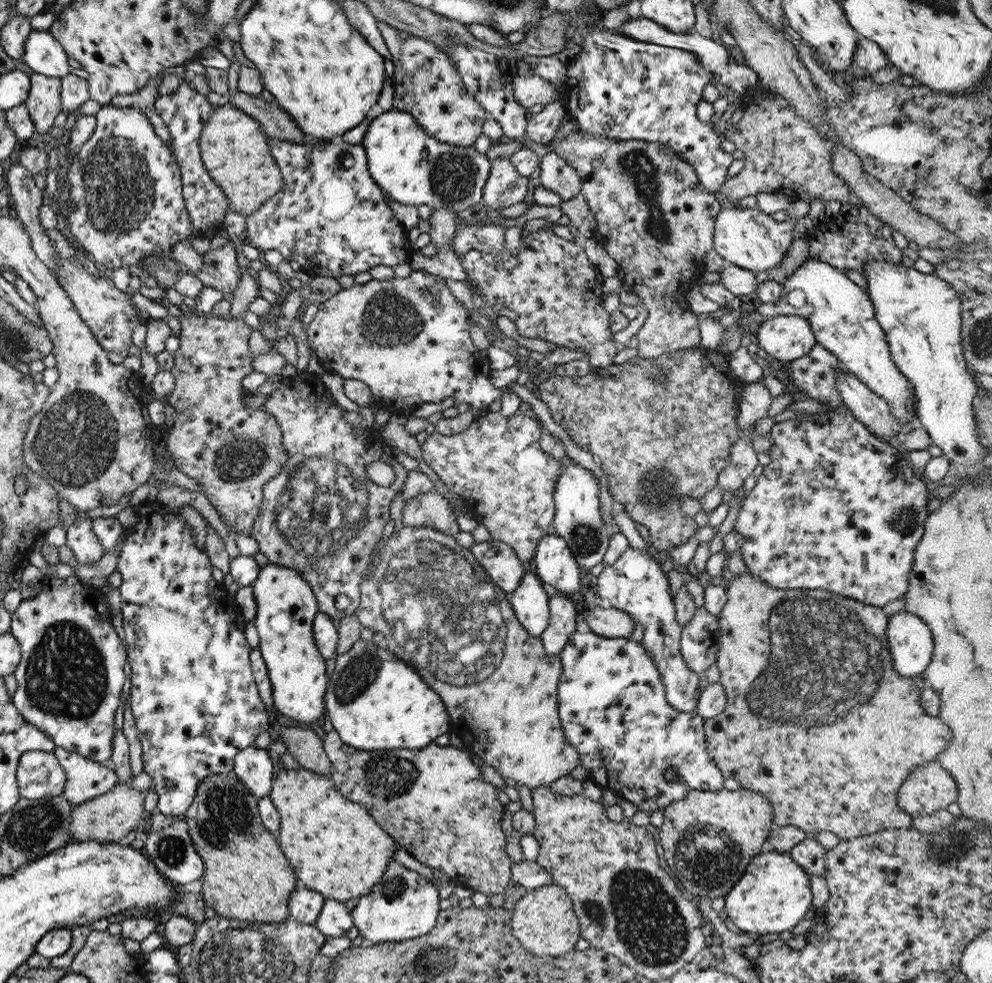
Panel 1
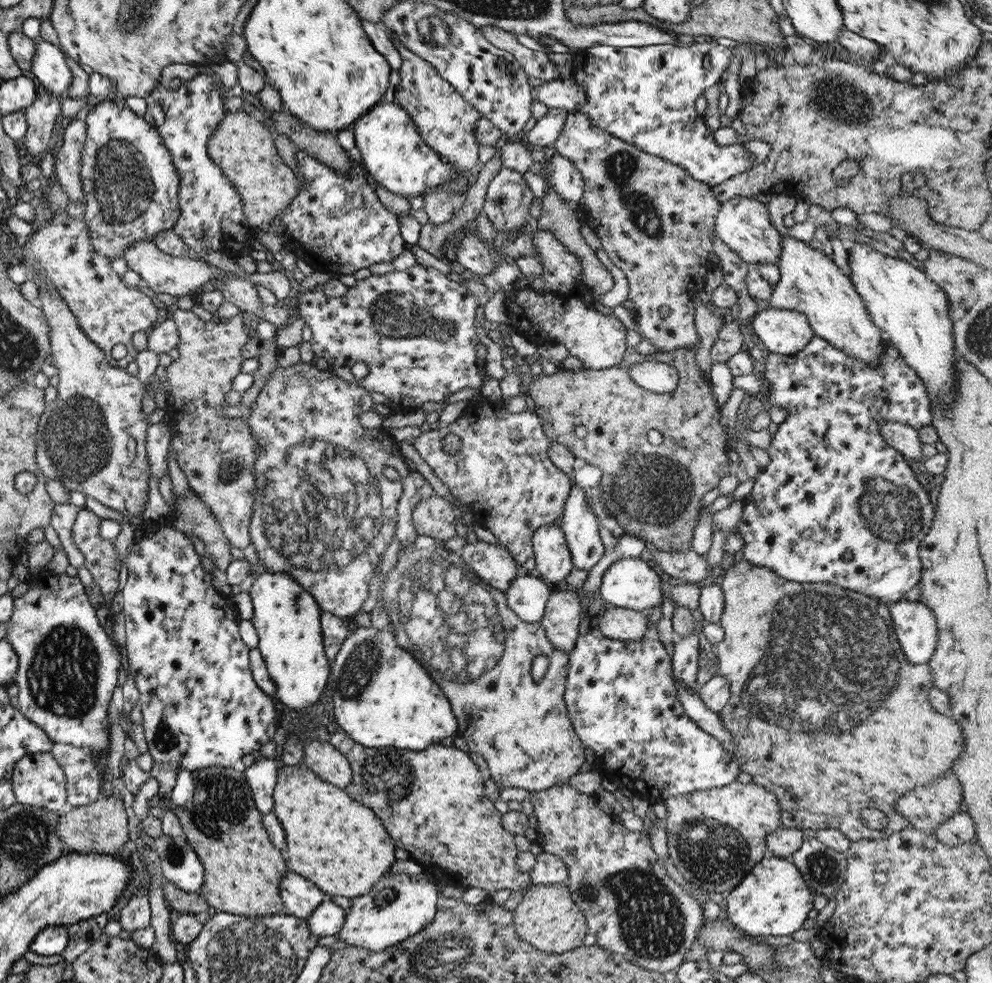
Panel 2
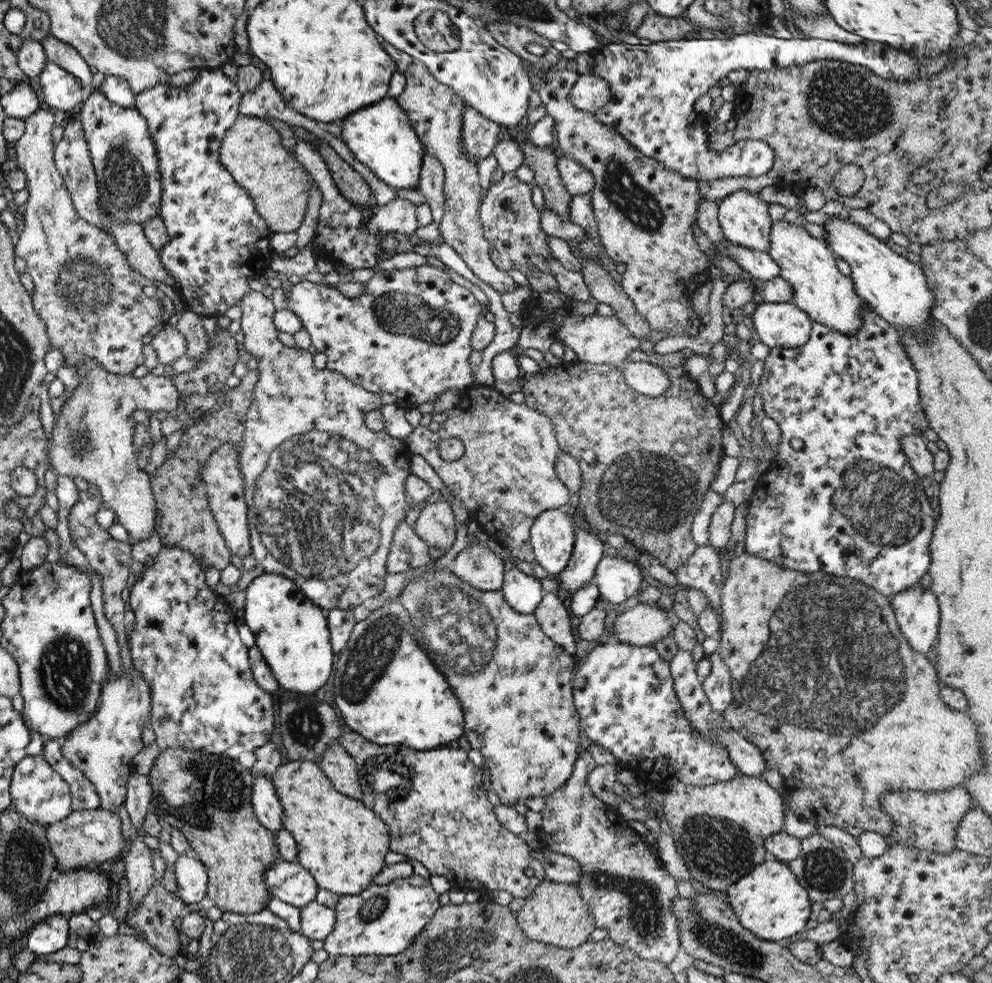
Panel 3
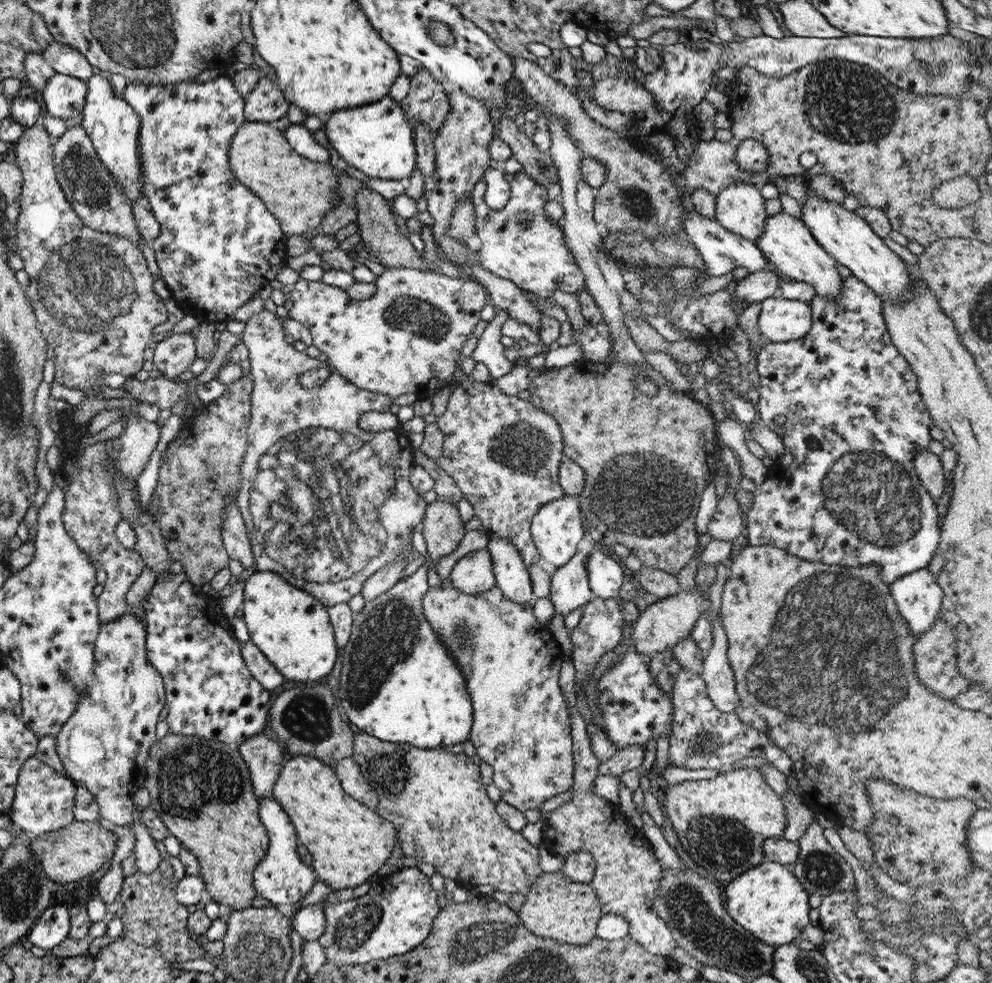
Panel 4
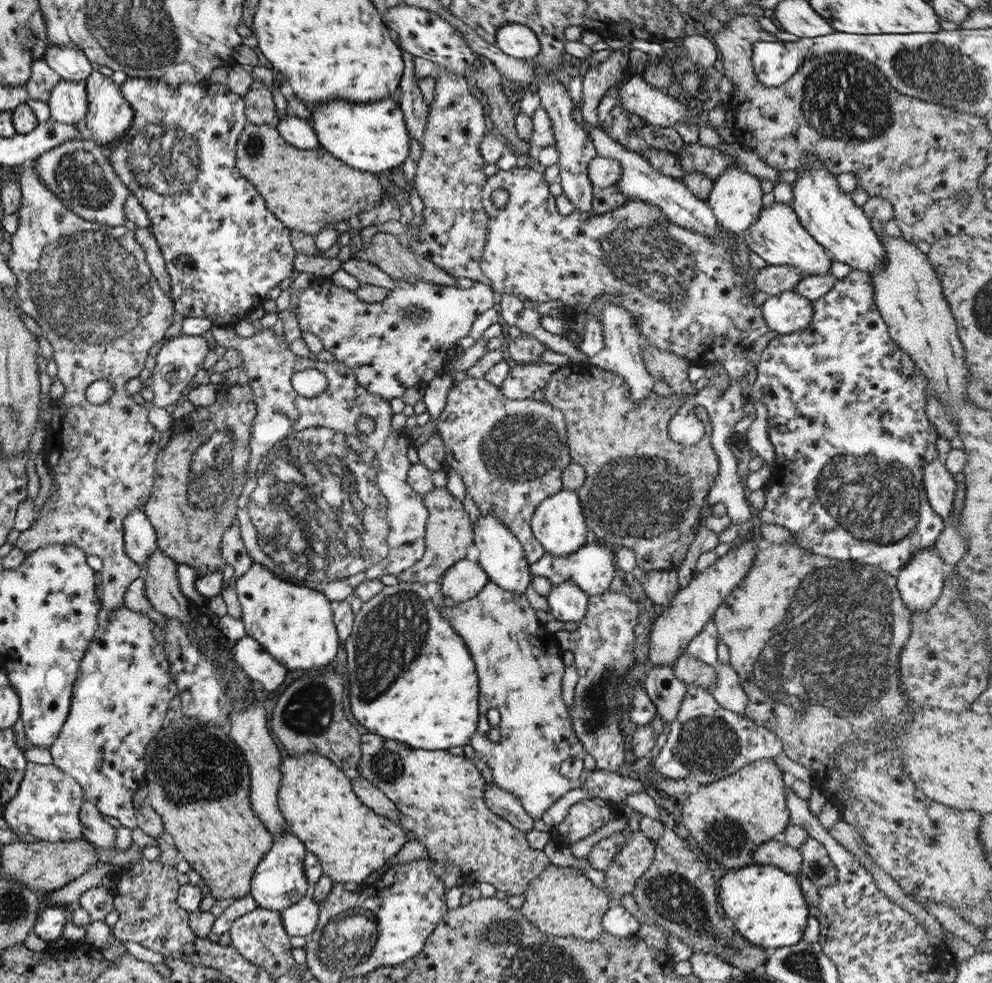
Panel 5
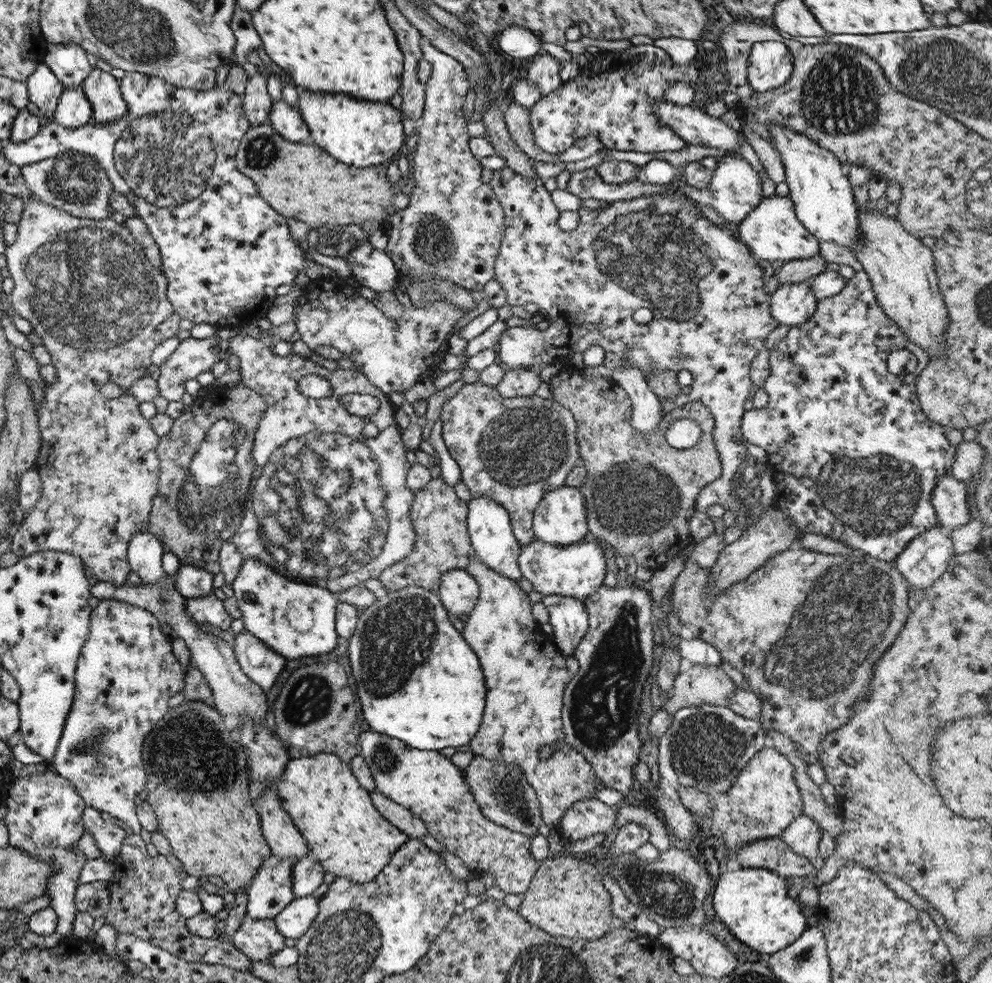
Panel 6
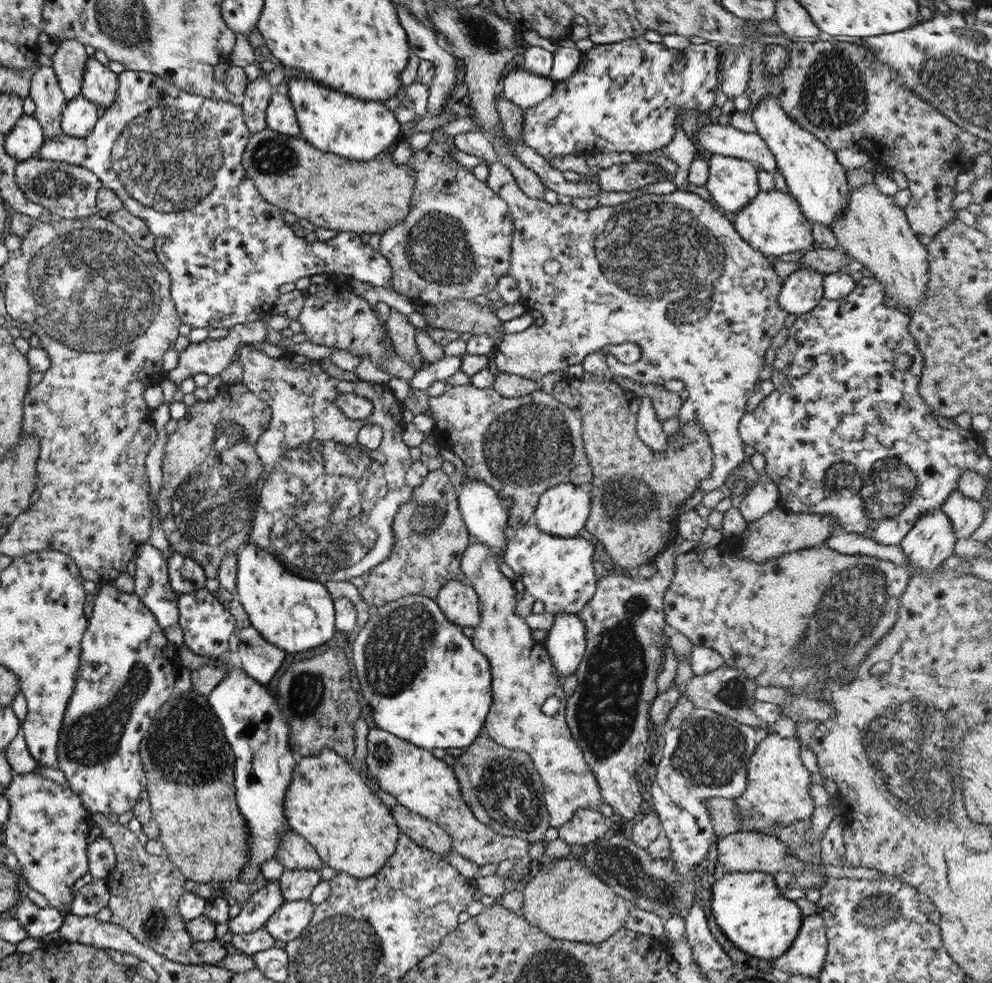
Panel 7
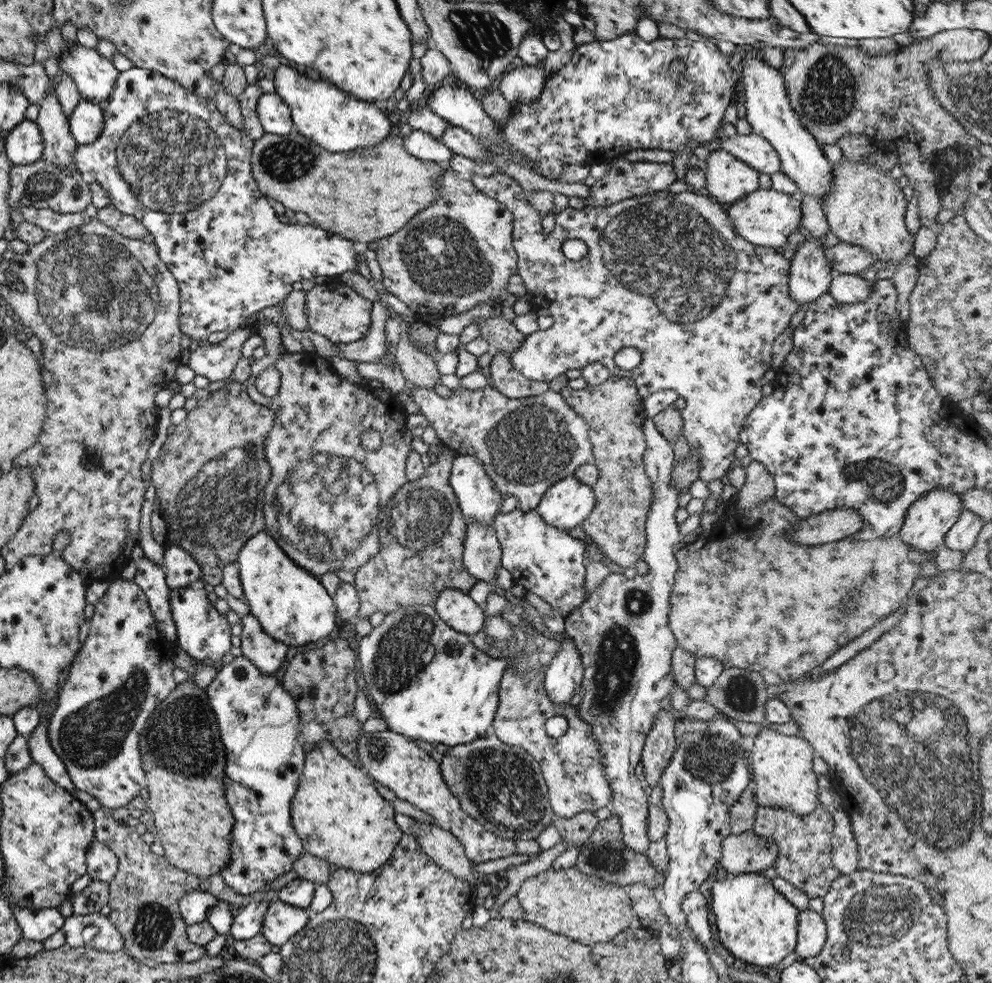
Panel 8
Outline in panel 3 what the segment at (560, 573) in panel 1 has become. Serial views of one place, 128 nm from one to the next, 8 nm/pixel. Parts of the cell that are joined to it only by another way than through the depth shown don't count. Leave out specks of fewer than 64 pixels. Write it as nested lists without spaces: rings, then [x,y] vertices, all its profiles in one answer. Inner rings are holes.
[[[570,506],[549,508],[537,515],[530,526],[534,566],[542,575],[561,572],[573,550],[575,523]]]

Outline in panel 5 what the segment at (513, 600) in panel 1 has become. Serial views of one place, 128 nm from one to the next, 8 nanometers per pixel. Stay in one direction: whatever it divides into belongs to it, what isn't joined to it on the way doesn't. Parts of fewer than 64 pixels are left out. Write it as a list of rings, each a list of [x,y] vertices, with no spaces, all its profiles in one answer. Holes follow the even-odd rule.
[[[478,516],[472,528],[473,543],[479,551],[477,563],[485,571],[489,581],[494,582],[499,588],[509,590],[511,594],[524,594],[525,588],[530,586],[528,564],[524,558],[524,550],[518,540],[505,528],[501,520],[495,516]]]

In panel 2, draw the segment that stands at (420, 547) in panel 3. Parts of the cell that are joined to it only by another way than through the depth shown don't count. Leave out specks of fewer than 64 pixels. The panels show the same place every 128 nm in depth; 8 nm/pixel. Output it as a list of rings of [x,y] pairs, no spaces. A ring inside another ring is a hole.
[[[411,470],[400,481],[402,482],[402,490],[396,504],[394,536],[399,540],[399,545],[401,545],[399,551],[403,551],[403,547],[411,545],[413,539],[418,535],[411,522],[413,507],[421,499],[426,499],[433,495],[434,491],[416,470]]]

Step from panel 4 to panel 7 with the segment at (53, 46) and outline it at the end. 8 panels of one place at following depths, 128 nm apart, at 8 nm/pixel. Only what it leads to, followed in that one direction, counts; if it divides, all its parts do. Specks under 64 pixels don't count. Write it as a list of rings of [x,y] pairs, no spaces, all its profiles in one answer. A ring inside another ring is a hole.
[[[61,40],[50,56],[51,68],[65,97],[65,102],[80,94],[81,76],[85,72],[88,56],[83,45],[77,40]]]

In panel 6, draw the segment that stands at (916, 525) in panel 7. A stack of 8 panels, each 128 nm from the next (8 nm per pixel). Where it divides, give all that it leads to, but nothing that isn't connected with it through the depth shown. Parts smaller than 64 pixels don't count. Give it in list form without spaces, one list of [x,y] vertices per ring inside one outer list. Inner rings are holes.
[[[939,524],[913,536],[895,560],[897,572],[908,588],[929,588],[947,568],[953,554],[953,542]]]

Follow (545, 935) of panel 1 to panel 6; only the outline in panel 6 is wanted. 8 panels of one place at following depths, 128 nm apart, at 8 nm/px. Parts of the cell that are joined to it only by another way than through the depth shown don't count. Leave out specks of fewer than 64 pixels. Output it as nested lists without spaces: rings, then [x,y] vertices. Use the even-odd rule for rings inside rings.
[[[549,855],[538,861],[537,870],[523,892],[523,900],[516,911],[529,924],[551,936],[590,941],[611,930],[611,897],[601,882],[596,867],[583,861],[582,857]]]

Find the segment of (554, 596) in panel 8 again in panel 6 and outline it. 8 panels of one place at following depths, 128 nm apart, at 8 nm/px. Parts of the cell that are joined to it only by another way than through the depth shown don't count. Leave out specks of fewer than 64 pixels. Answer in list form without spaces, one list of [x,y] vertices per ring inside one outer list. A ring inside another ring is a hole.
[[[534,538],[531,544],[519,546],[517,567],[523,578],[532,586],[532,590],[545,595],[565,595],[584,600],[595,592],[605,578],[605,557],[600,543],[579,541],[569,546],[553,546]]]

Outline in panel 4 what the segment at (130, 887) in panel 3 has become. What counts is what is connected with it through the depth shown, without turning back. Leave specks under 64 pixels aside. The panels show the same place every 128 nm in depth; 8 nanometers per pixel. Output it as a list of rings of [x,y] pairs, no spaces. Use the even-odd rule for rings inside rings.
[[[131,809],[132,823],[129,825],[130,830],[134,834],[133,858],[136,872],[141,874],[149,874],[157,869],[159,864],[159,853],[155,846],[155,840],[147,833],[147,828],[142,824],[140,817],[142,810]]]

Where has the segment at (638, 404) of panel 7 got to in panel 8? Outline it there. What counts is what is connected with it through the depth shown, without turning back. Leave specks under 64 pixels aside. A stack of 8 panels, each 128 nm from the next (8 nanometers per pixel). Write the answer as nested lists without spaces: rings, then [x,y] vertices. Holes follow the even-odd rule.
[[[646,418],[641,425],[645,449],[641,456],[645,475],[652,483],[653,502],[647,512],[645,520],[645,550],[642,560],[646,562],[646,574],[629,576],[619,575],[617,572],[609,573],[586,599],[576,608],[564,616],[564,632],[573,639],[582,666],[582,680],[579,688],[583,689],[581,703],[574,707],[576,716],[591,729],[591,736],[596,741],[605,780],[611,788],[611,802],[609,804],[612,814],[618,819],[620,839],[625,847],[631,851],[647,854],[649,838],[646,833],[647,796],[639,787],[633,768],[640,761],[641,750],[644,746],[645,735],[651,729],[657,712],[675,710],[670,706],[668,693],[671,691],[673,675],[670,671],[670,658],[676,647],[673,633],[668,627],[669,593],[673,588],[677,561],[675,561],[675,546],[681,540],[679,527],[675,521],[675,512],[678,494],[672,488],[671,469],[673,469],[673,448],[667,439],[657,431],[652,419]]]

